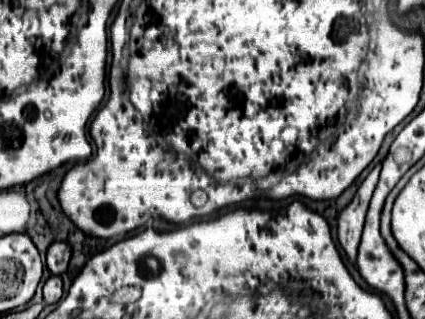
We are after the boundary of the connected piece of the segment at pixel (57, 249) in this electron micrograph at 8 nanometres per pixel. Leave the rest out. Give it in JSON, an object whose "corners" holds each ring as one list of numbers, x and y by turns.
{"corners":[[55,242,47,252,47,268,51,270,53,276,59,276,67,270,69,258,71,258,71,248,65,242]]}

